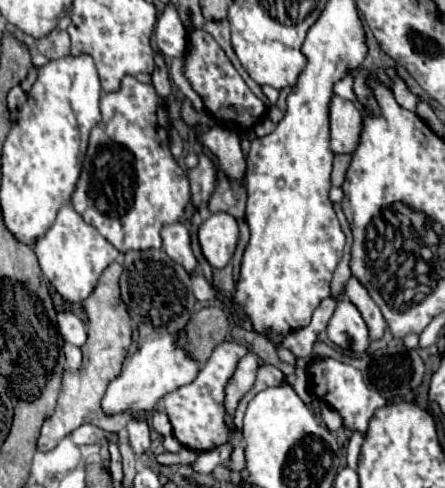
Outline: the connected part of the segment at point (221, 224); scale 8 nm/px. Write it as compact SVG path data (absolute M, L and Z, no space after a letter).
M213 213L199 229L199 243L211 267L223 269L235 253L239 227L233 215Z

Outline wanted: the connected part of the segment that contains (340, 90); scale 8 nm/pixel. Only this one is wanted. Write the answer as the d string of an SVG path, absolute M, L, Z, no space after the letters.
M347 75L347 77L343 77L339 83L335 83L335 87L333 87L333 91L339 95L339 97L343 97L343 99L355 99L355 93L353 93L353 75Z

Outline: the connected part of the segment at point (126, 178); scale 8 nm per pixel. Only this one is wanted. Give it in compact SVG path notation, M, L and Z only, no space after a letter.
M125 77L119 91L105 93L101 97L103 123L99 123L91 131L83 171L81 171L77 189L71 197L73 209L121 253L127 253L133 249L137 251L159 249L161 229L167 223L179 221L191 199L189 179L169 151L169 139L167 139L169 123L167 123L167 111L163 105L165 105L165 99L161 99L155 93L153 85L143 85L135 77Z

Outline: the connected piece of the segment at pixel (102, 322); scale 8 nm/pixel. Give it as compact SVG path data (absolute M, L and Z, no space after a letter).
M111 263L103 271L93 295L85 301L85 311L89 317L89 339L81 347L83 365L75 373L65 371L63 387L61 387L61 393L57 399L57 409L41 427L41 437L37 441L39 451L51 451L63 437L73 433L83 423L97 425L107 433L119 433L125 429L127 421L131 419L131 415L107 417L101 409L101 399L107 391L107 385L111 383L111 379L115 379L121 373L121 367L123 367L123 361L125 361L125 355L127 355L127 349L129 349L131 337L133 337L131 319L129 319L125 303L121 301L119 285L117 285L121 271L123 271L123 267L119 263Z

